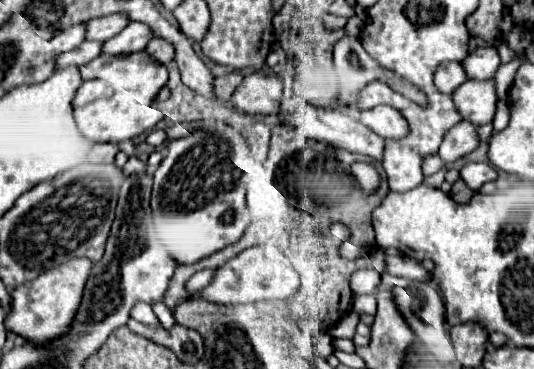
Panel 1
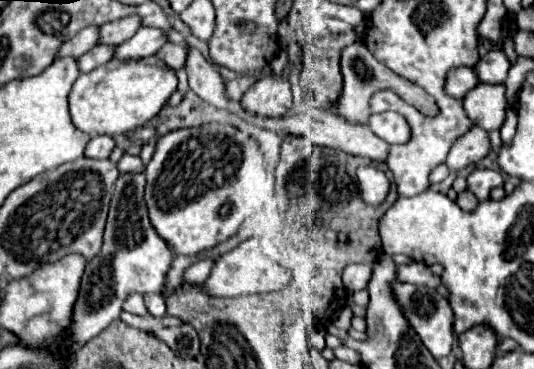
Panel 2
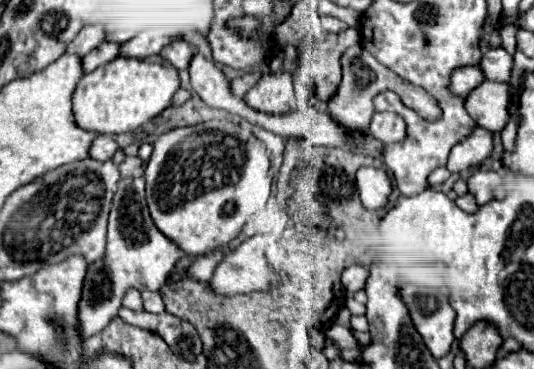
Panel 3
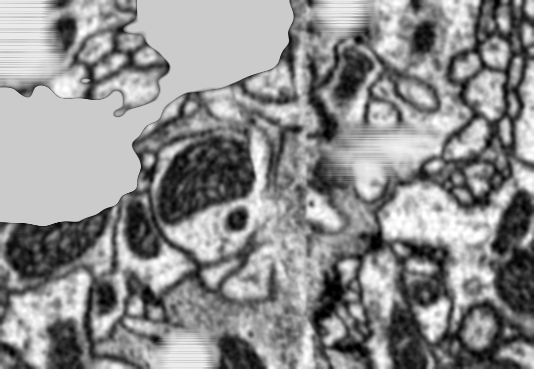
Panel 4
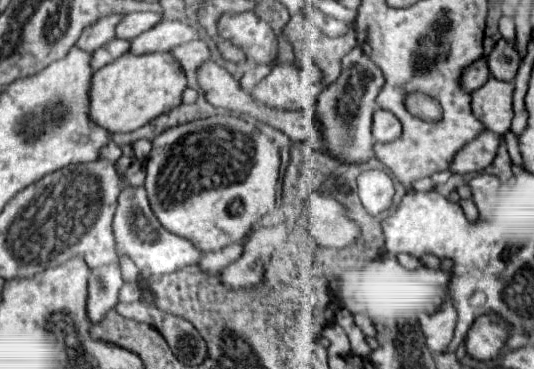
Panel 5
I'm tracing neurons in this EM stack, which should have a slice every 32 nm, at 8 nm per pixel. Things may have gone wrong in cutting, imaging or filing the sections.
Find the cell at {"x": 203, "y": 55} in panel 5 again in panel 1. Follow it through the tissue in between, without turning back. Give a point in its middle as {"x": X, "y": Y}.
{"x": 160, "y": 50}

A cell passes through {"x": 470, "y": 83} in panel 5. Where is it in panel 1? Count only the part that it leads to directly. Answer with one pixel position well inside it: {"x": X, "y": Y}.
{"x": 447, "y": 77}

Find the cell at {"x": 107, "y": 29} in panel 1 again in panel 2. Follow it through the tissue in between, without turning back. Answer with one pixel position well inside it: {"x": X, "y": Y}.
{"x": 114, "y": 33}

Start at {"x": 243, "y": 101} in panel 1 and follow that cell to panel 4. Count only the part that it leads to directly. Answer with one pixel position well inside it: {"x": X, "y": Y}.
{"x": 271, "y": 82}

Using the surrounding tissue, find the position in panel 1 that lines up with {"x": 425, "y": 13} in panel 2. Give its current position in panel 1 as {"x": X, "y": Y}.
{"x": 418, "y": 7}

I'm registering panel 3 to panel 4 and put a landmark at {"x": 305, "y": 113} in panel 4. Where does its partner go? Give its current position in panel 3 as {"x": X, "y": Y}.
{"x": 310, "y": 124}

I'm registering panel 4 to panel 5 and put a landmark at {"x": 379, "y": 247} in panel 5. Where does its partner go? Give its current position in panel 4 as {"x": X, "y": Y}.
{"x": 374, "y": 236}

